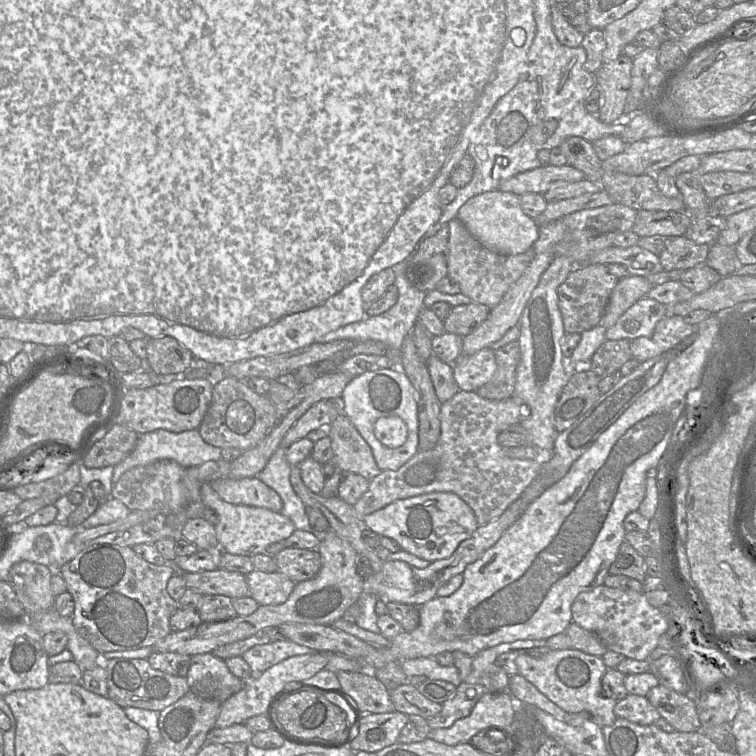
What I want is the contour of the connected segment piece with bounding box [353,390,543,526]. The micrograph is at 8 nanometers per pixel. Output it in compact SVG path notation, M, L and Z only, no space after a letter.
M459 390L451 399L441 403L441 434L435 447L426 451L419 450L398 470L381 471L379 475L370 480L368 490L353 505L357 519L363 521L367 515L396 500L431 492L453 492L472 508L479 526L488 524L518 499L542 470L542 457L540 459L509 457L497 440L502 429L520 423L528 416L528 406L513 396L497 401L483 398L476 391Z

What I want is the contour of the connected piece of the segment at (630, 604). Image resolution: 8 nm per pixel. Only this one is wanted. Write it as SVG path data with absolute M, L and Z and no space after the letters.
M604 584L577 595L571 606L572 622L598 635L608 650L618 652L626 658L646 660L658 646L659 637L668 630L668 623L662 613L653 607L642 591L622 590Z

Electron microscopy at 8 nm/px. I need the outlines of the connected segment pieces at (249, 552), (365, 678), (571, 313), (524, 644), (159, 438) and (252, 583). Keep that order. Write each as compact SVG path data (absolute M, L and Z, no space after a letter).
M203 483L200 492L205 507L213 509L218 515L215 531L219 552L250 557L263 554L269 545L285 540L296 530L292 520L282 512L274 512L262 507L226 503L212 489L210 483Z
M339 671L337 678L343 689L363 714L389 713L395 710L390 691L373 673Z
M604 264L575 267L558 287L559 308L565 332L582 333L599 325L618 280Z
M521 639L502 643L478 652L472 656L473 682L484 687L488 692L508 691L510 676L501 667L496 665L497 657L511 650L525 653L527 649L540 646L546 646L545 639Z
M163 429L140 434L134 450L130 455L114 466L112 482L113 485L120 479L121 475L136 466L144 466L160 460L172 460L184 468L200 466L208 461L221 459L222 449L206 443L198 429L174 433Z
M253 570L246 575L250 596L259 605L284 603L295 587L295 582L279 571L265 573Z

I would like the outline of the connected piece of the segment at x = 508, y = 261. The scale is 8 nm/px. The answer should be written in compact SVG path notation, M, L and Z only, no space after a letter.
M455 218L447 224L449 228L449 251L448 251L448 277L457 282L461 293L471 299L471 302L487 305L489 308L495 307L502 300L509 288L523 275L532 260L535 252L533 247L521 254L503 254L492 251L485 247L470 231L461 220Z

